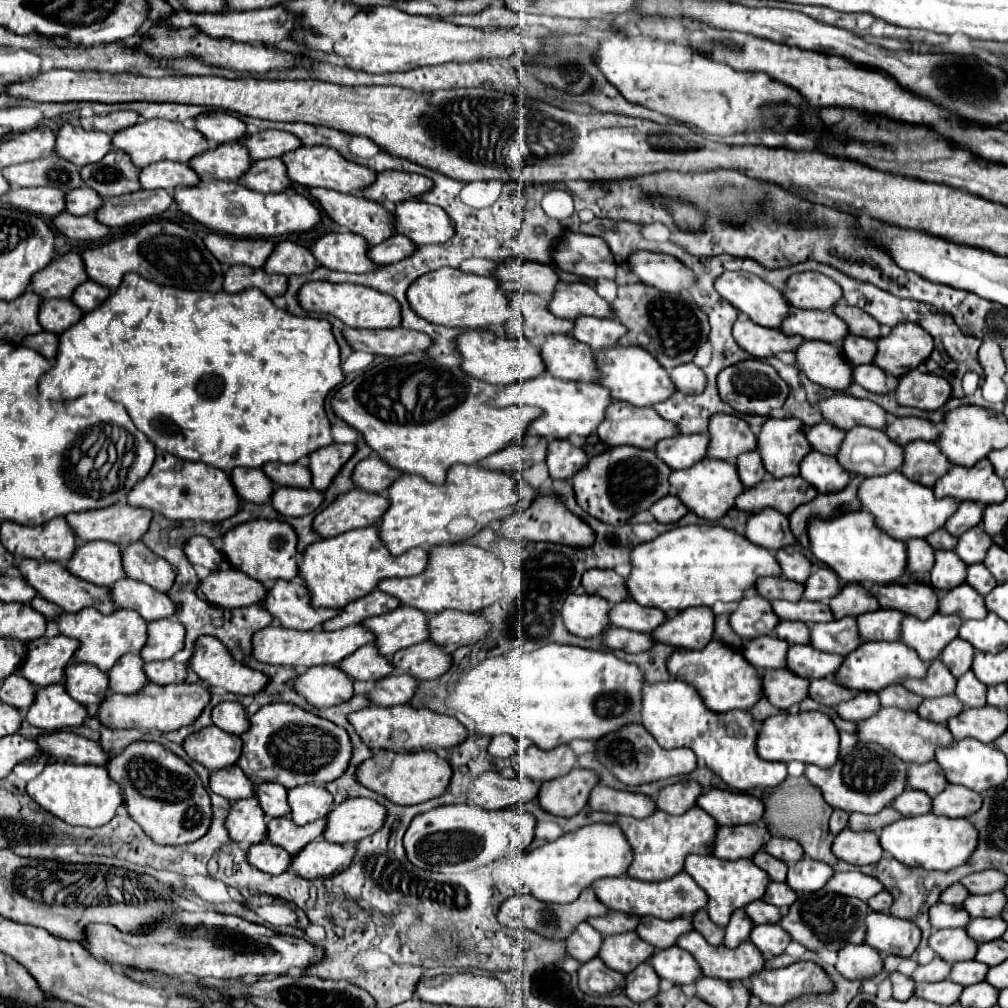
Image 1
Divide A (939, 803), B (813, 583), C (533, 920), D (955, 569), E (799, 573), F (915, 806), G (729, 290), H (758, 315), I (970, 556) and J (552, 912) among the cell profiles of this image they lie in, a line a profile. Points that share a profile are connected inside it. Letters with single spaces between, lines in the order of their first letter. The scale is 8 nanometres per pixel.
A
B
C J
D
E
F
G H
I

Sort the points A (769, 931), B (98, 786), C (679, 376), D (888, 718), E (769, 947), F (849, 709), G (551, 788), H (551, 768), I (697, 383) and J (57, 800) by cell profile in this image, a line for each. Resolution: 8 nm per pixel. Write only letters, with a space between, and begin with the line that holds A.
A E
B J
C I
D
F
G
H

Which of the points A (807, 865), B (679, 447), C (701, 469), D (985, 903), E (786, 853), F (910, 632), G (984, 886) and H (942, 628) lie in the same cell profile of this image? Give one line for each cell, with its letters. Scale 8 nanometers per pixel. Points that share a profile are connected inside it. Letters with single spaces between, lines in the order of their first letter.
A
B
C
D
E
F H
G

